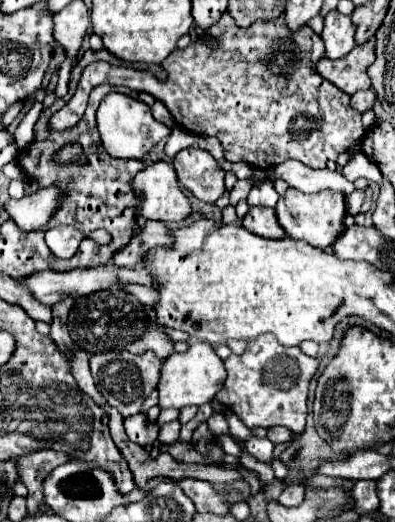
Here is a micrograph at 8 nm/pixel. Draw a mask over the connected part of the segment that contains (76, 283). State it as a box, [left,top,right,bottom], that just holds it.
[20,263,154,305]

